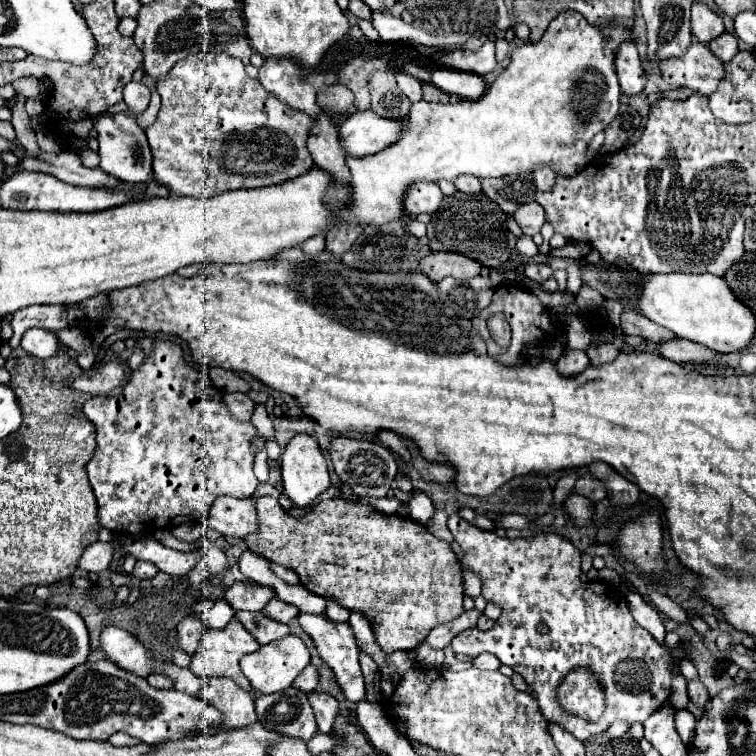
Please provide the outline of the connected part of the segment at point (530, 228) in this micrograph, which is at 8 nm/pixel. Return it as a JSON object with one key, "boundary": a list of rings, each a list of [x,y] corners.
{"boundary":[[[529,200],[529,202],[521,204],[521,208],[517,208],[513,218],[521,226],[523,234],[535,236],[541,230],[541,226],[545,224],[545,210],[535,200]]]}

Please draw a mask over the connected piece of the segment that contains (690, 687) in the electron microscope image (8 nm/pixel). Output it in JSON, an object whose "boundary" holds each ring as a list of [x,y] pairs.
{"boundary":[[[687,682],[687,692],[689,692],[689,698],[693,704],[699,704],[701,708],[705,708],[705,704],[709,704],[709,694],[707,694],[707,688],[701,684],[701,682]]]}

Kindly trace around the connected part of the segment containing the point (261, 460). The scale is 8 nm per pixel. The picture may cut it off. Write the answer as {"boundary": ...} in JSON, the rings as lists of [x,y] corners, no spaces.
{"boundary":[[[261,450],[255,456],[255,476],[259,482],[267,482],[269,480],[269,466],[267,466],[267,452]]]}

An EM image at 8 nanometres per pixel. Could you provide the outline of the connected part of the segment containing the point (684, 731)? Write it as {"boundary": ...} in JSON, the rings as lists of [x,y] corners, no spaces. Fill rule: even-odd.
{"boundary":[[[689,710],[675,712],[675,726],[677,726],[677,732],[685,746],[691,746],[691,742],[695,738],[695,724],[697,724],[697,718]]]}

